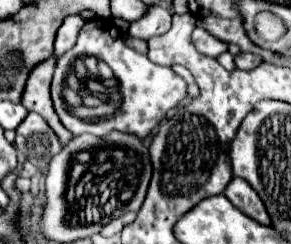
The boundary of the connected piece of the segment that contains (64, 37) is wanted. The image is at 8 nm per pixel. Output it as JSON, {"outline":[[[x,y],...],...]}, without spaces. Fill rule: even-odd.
{"outline":[[[67,16],[65,22],[62,23],[56,33],[54,42],[54,54],[55,56],[63,56],[69,48],[73,48],[73,44],[77,42],[77,34],[79,30],[83,28],[85,20],[81,16]]]}

